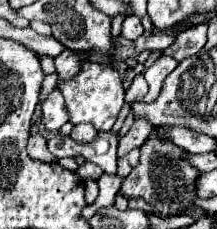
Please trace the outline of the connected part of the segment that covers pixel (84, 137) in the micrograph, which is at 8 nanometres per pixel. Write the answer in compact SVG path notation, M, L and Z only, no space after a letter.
M77 124L71 132L71 138L75 142L91 142L97 136L97 130L91 124Z

